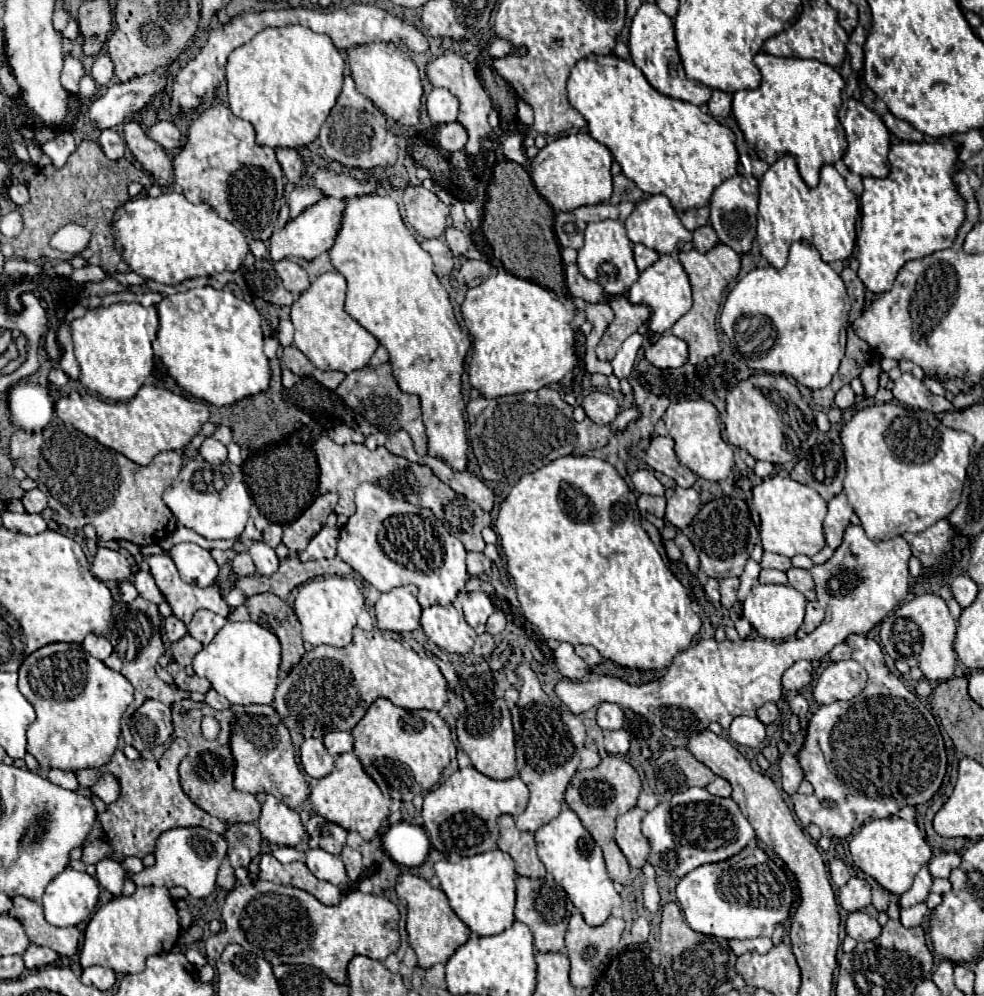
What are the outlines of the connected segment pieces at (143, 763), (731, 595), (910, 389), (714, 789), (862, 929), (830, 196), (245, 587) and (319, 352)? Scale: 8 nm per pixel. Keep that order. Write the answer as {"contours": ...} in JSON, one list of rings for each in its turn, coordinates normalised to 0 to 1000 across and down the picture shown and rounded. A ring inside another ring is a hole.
{"contours":[[[[178,741],[162,764],[149,764],[149,762],[131,764],[125,758],[125,754],[119,752],[111,762],[111,766],[97,772],[80,772],[76,776],[80,788],[92,790],[95,786],[101,784],[103,778],[111,776],[121,784],[123,790],[121,802],[111,806],[109,812],[99,818],[99,826],[84,846],[84,860],[82,860],[84,866],[99,866],[105,862],[125,864],[129,860],[145,862],[147,858],[155,856],[160,840],[176,830],[208,830],[218,836],[229,836],[231,828],[225,822],[214,820],[212,816],[202,812],[186,796],[182,788],[180,770],[182,764],[190,759],[191,754],[192,748],[185,741]]],[[[733,581],[733,605],[735,609],[743,611],[749,605],[749,591],[751,591],[751,581]]],[[[918,374],[908,389],[908,399],[916,403],[922,409],[932,409],[932,411],[942,411],[950,417],[962,415],[966,411],[966,405],[960,399],[948,399],[946,393],[940,389],[940,385],[926,374]]],[[[729,780],[725,786],[721,786],[718,794],[723,798],[729,798],[729,800],[743,800],[743,788],[733,780]]],[[[879,915],[863,917],[859,933],[861,933],[861,939],[867,941],[869,945],[887,945],[895,937],[895,931],[893,931],[891,923],[883,921]]],[[[796,156],[773,178],[771,188],[771,218],[769,218],[769,244],[773,256],[794,270],[800,264],[800,252],[808,242],[824,244],[838,264],[859,262],[869,248],[869,224],[873,216],[873,200],[861,190],[859,180],[847,166],[834,170],[834,182],[828,190],[820,188],[810,172],[804,156]]],[[[302,557],[292,559],[286,563],[282,575],[275,579],[267,577],[253,577],[253,579],[243,579],[241,589],[251,597],[259,595],[279,595],[282,599],[290,601],[302,587],[310,585],[316,579],[322,577],[359,577],[361,573],[357,567],[353,567],[349,561],[320,561],[320,563],[306,563]]],[[[342,272],[322,278],[312,292],[296,306],[296,322],[300,326],[300,348],[312,356],[312,360],[326,372],[349,372],[357,374],[375,366],[385,342],[369,330],[361,320],[349,312],[351,304],[351,278]]]]}

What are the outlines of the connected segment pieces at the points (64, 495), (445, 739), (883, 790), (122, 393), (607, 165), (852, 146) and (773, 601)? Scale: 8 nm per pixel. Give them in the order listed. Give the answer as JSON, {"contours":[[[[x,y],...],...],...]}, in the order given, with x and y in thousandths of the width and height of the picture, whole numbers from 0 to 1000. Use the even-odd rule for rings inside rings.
{"contours":[[[[50,427],[50,439],[46,439],[46,447],[42,447],[42,467],[50,471],[50,483],[42,483],[42,493],[50,501],[50,509],[58,515],[58,525],[66,527],[70,531],[80,531],[86,527],[95,527],[99,531],[101,541],[105,543],[133,543],[137,547],[153,547],[162,545],[170,537],[178,533],[178,519],[172,513],[172,509],[166,505],[164,497],[168,489],[174,487],[174,483],[184,473],[186,459],[180,453],[166,453],[162,455],[149,469],[143,469],[135,463],[131,463],[127,457],[105,449],[97,441],[90,441],[82,433],[78,433],[74,427]]],[[[383,702],[377,706],[371,720],[361,728],[357,736],[361,743],[362,759],[365,762],[377,762],[395,790],[408,796],[410,804],[418,804],[422,798],[444,788],[448,774],[455,772],[454,768],[462,768],[460,775],[466,772],[458,732],[442,714],[414,714],[393,702]]],[[[877,638],[861,640],[861,644],[863,648],[867,648],[867,662],[873,664],[883,678],[881,690],[865,704],[834,708],[828,716],[824,716],[824,722],[820,726],[820,740],[814,754],[810,756],[810,762],[816,770],[818,782],[828,790],[828,794],[826,798],[804,798],[806,814],[816,830],[828,826],[838,840],[851,842],[865,838],[879,824],[905,820],[920,808],[942,806],[956,790],[960,778],[956,772],[956,764],[962,764],[958,740],[954,728],[950,726],[950,720],[932,702],[932,698],[926,696],[916,686],[916,682],[901,672],[895,650],[887,642],[881,642]],[[838,800],[847,802],[851,806],[851,812],[830,812],[830,806]]],[[[115,304],[111,308],[99,308],[97,312],[88,312],[84,318],[70,322],[76,358],[82,368],[80,383],[107,401],[135,401],[155,372],[154,344],[160,330],[160,310],[145,308],[143,304]]],[[[599,134],[568,138],[548,150],[540,164],[540,180],[546,192],[560,204],[564,212],[582,212],[592,206],[609,206],[621,200],[621,152],[605,142]]],[[[861,99],[857,101],[855,109],[853,109],[853,121],[861,134],[861,154],[857,158],[857,164],[863,168],[865,174],[871,174],[875,178],[901,178],[903,176],[903,162],[901,162],[901,154],[903,154],[903,132],[899,128],[899,123],[895,121],[895,117],[887,111],[883,111],[875,101],[869,99]]],[[[769,587],[755,603],[755,619],[773,640],[794,644],[806,640],[812,634],[818,617],[818,605],[820,601],[802,587]]]]}

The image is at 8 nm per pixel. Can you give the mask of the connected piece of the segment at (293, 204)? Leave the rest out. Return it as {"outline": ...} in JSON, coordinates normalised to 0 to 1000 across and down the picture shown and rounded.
{"outline":[[[310,182],[308,188],[300,188],[296,192],[294,198],[294,210],[296,210],[296,220],[302,218],[306,212],[310,212],[312,208],[316,208],[318,204],[322,204],[328,198],[326,192],[322,192],[320,188],[316,188],[316,182]]]}

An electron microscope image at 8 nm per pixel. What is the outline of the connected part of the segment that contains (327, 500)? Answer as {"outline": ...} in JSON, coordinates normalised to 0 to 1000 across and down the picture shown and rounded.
{"outline":[[[332,495],[332,497],[326,497],[318,503],[318,507],[298,525],[290,527],[290,535],[288,535],[288,545],[292,547],[294,553],[300,553],[300,555],[306,555],[316,539],[328,529],[328,525],[332,523],[334,515],[340,511],[342,507],[342,497],[338,495]]]}

